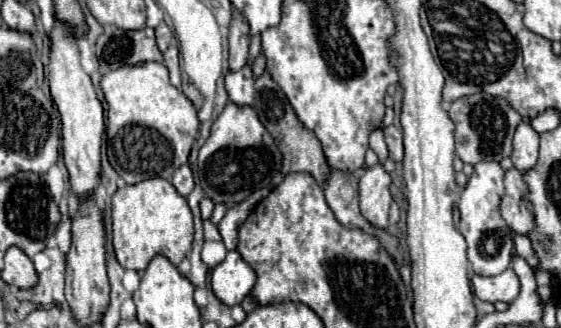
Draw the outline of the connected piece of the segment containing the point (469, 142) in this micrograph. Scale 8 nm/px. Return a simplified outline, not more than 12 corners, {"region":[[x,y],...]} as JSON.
{"region":[[485,92],[455,100],[455,154],[467,164],[511,156],[523,120]]}

